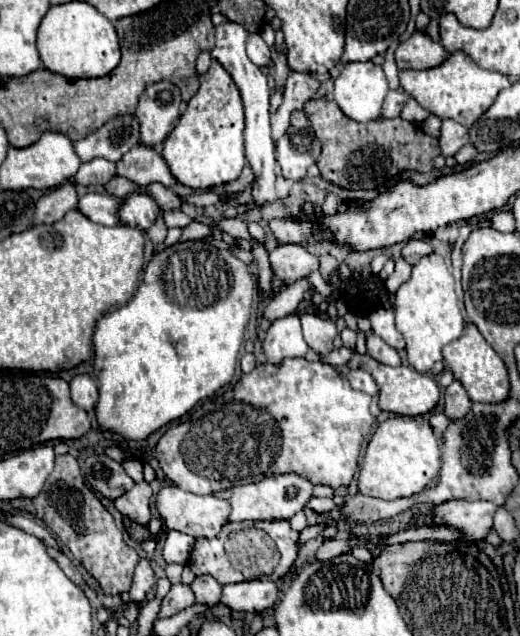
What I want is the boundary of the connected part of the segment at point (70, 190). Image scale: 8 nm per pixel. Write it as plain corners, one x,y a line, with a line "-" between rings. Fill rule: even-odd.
64,183
48,193
44,193
36,201
34,209
34,225
52,225
60,221
70,209
74,209
78,203
78,195
74,189
74,183

